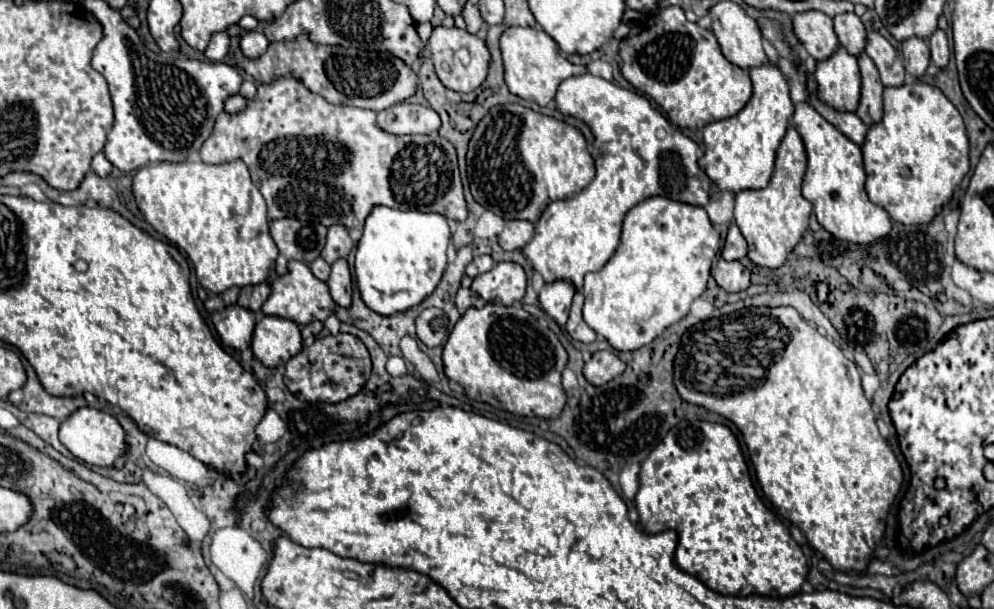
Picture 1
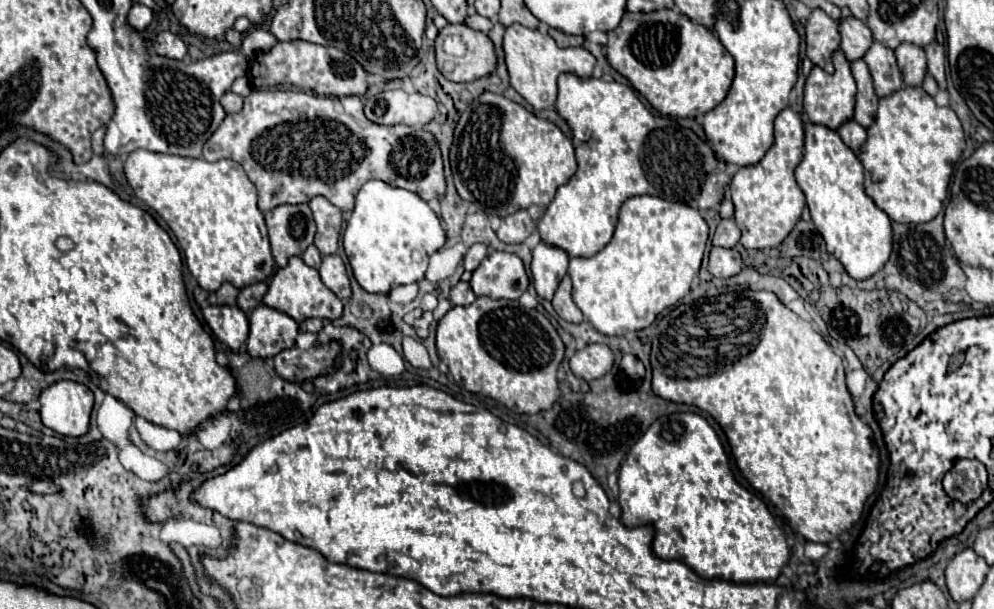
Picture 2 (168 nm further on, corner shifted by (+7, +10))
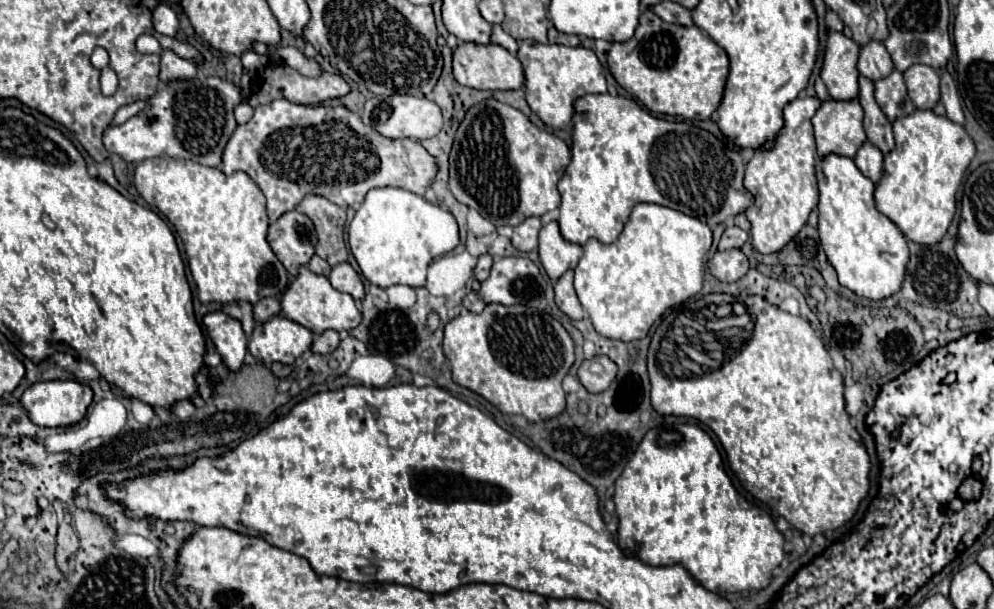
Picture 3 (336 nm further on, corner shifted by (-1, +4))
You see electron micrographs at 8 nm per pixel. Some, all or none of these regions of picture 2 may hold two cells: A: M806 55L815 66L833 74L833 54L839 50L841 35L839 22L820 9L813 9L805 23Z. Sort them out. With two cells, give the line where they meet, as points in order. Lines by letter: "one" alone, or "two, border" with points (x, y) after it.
A: one

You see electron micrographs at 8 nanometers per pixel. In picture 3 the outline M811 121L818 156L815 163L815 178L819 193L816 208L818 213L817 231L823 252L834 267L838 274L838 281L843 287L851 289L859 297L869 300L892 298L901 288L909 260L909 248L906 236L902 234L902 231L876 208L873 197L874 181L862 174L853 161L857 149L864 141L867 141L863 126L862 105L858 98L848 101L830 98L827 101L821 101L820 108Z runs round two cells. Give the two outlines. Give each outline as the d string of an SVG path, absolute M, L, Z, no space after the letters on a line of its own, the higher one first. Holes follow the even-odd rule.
M858 98L821 101L811 121L819 158L828 153L854 158L857 149L867 141L863 109Z
M837 153L817 158L815 178L819 193L817 231L839 283L869 300L894 297L904 279L909 248L902 231L876 208L874 181L862 174L853 158Z

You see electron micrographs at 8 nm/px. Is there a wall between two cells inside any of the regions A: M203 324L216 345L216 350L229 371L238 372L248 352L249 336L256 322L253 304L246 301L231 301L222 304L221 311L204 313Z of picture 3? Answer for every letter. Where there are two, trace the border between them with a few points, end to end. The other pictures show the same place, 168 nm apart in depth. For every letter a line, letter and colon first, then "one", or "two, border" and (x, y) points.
A: two, border (221, 311), (233, 316), (241, 324), (243, 331), (248, 336)

